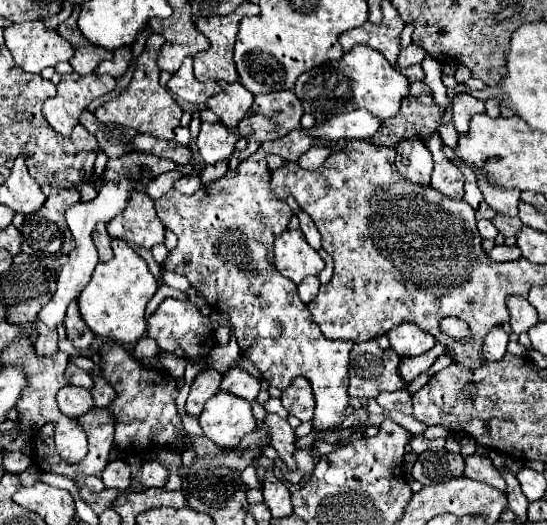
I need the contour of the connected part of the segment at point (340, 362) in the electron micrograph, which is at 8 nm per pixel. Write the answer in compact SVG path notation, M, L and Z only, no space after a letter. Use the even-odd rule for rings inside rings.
M298 129L290 131L282 143L262 143L252 157L228 171L222 179L202 185L194 195L188 197L170 189L154 207L158 219L178 235L178 247L166 257L164 269L184 273L190 285L200 289L210 305L230 315L240 355L252 359L270 385L286 389L292 377L306 377L314 389L313 430L332 431L342 427L344 409L350 401L346 393L348 355L354 343L332 341L320 333L308 307L300 301L296 285L276 273L272 253L274 239L286 231L292 211L286 201L276 199L270 189L272 173L266 157L278 153L276 147L284 147L284 157L296 161L292 145L312 147L314 139L304 137Z

